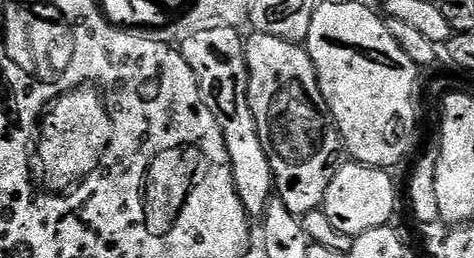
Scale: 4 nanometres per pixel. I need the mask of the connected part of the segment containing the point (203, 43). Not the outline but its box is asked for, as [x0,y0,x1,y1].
[179,26,275,220]

